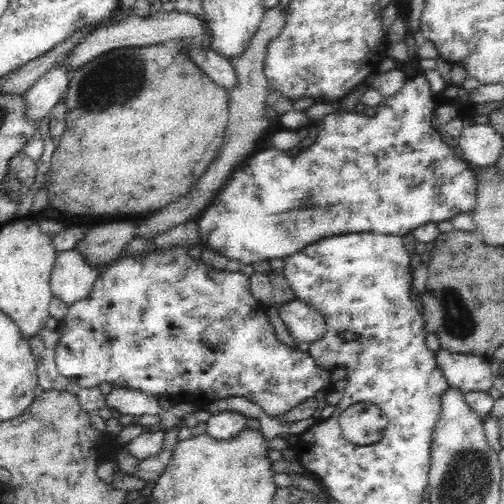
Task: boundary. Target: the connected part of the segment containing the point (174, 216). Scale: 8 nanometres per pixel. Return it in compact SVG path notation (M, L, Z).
M278 3L269 8L262 17L257 31L248 41L247 49L237 57L232 57L229 61L234 67L237 83L229 91L229 119L225 130L223 142L216 158L208 165L208 168L200 175L200 178L190 187L190 190L179 199L173 200L163 206L152 215L143 216L136 226L134 237L153 237L161 235L164 231L170 230L179 224L192 221L213 201L222 187L230 180L235 169L240 168L248 157L254 154L258 142L262 136L270 130L270 118L266 114L266 99L270 95L270 88L265 74L265 57L267 47L272 40L280 34L280 30L286 24L287 9L282 10Z

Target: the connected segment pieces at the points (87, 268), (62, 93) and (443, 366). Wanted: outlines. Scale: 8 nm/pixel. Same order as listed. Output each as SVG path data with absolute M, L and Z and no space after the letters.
M78 249L57 253L56 264L50 276L50 288L53 296L72 306L92 292L100 268L86 263Z
M52 67L25 92L26 117L40 122L58 102L65 99L70 84L70 70Z
M444 349L437 350L435 354L436 365L444 373L450 387L463 393L489 392L493 387L494 372L485 358Z

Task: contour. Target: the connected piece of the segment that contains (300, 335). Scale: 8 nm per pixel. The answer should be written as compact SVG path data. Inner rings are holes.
M292 300L279 306L281 319L297 343L314 343L326 333L327 327L318 310L300 300Z

